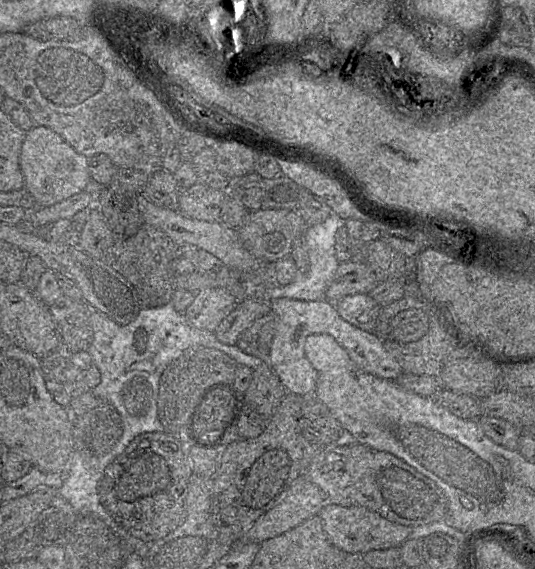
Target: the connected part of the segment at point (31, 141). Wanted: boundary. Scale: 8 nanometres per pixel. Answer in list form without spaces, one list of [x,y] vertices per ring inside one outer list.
[[[35,126],[27,131],[20,152],[19,164],[24,188],[36,199],[40,207],[59,203],[85,190],[91,180],[88,159],[52,129]]]

